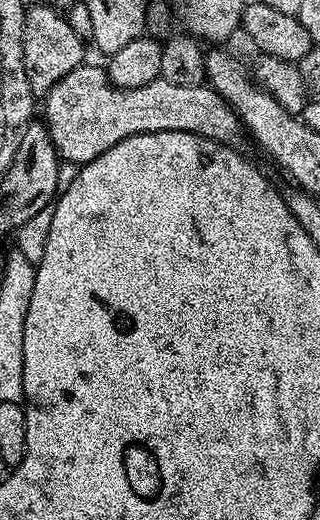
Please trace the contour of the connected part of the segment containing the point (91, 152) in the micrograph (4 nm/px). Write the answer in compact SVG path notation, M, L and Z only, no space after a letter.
M84 64L73 68L73 72L69 72L69 76L61 76L61 80L57 80L57 84L53 84L53 88L45 95L44 102L47 103L44 106L42 103L41 114L44 114L42 117L45 119L47 131L55 145L55 151L64 163L92 162L97 160L97 156L101 156L101 152L109 152L109 148L113 148L113 144L117 144L129 136L152 134L162 130L165 132L193 132L202 138L224 144L235 144L239 134L241 138L241 127L235 110L207 84L193 88L181 88L181 84L169 84L163 78L158 77L141 88L122 90L107 79L106 69L102 65Z

